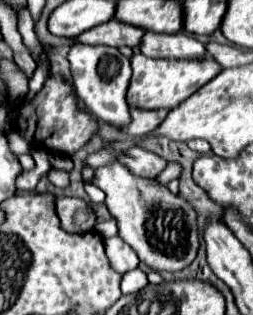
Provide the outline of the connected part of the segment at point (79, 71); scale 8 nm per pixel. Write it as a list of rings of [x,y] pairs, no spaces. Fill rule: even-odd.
[[[73,44],[67,60],[71,64],[75,92],[85,102],[85,106],[113,128],[123,128],[129,122],[129,106],[125,102],[125,92],[131,78],[129,58],[125,58],[123,54],[119,54],[117,48],[111,46]]]

